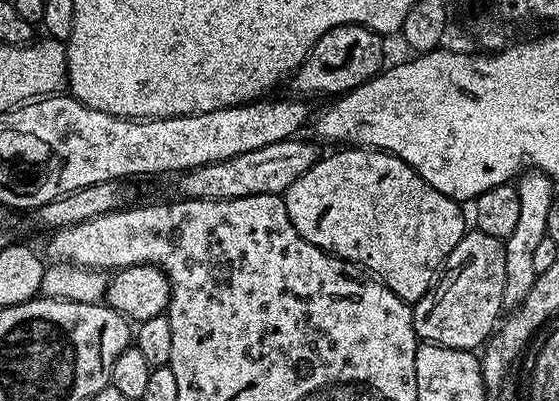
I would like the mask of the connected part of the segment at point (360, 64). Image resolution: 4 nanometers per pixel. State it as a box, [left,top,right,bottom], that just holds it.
[289,25,385,99]

